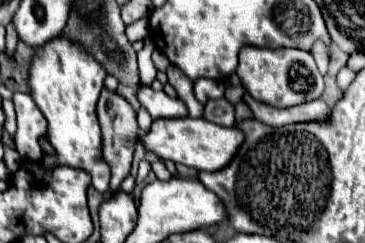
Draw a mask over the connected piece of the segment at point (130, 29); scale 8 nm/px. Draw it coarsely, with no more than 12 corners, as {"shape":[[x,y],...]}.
{"shape":[[142,18],[126,27],[131,43],[149,32],[149,19]]}

